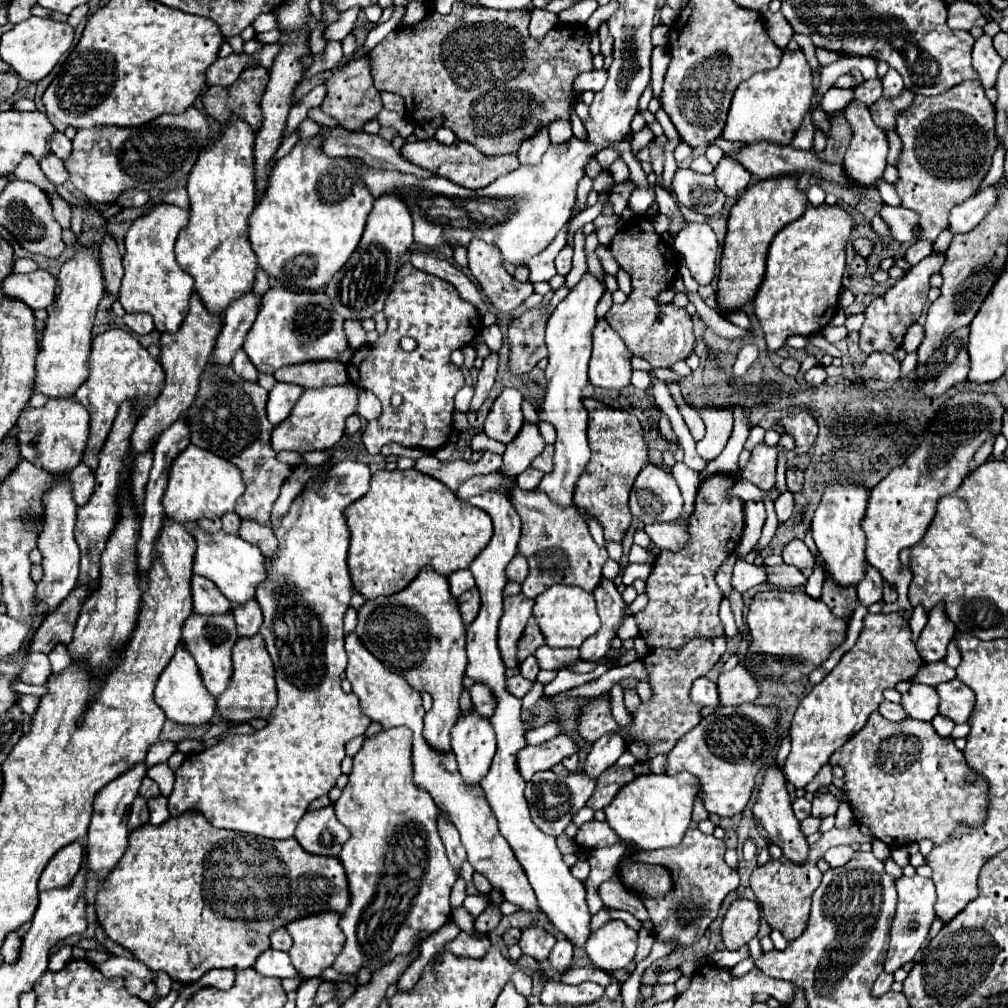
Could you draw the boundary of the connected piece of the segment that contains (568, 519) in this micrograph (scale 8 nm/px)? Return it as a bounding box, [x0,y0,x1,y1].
[456,473,608,599]

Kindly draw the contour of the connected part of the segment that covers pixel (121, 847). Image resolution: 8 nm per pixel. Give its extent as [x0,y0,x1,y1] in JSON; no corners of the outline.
[88,763,146,879]

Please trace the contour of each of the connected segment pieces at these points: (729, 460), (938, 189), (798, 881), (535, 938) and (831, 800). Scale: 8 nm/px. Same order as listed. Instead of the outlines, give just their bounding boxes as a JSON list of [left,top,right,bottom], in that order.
[[700,405,751,482],[896,81,998,241],[750,823,874,941],[518,925,556,963],[812,793,838,817]]

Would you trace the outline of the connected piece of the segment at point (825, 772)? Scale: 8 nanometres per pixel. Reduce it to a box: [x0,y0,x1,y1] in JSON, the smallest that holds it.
[806,765,832,793]

